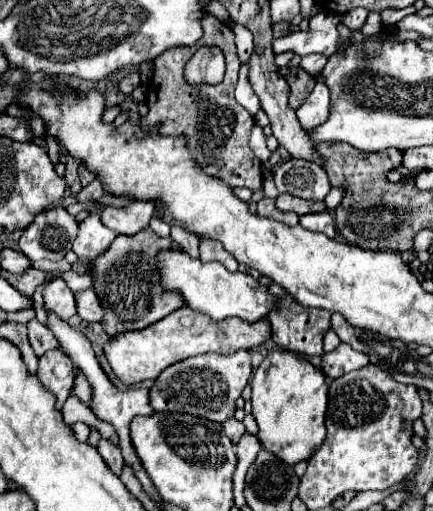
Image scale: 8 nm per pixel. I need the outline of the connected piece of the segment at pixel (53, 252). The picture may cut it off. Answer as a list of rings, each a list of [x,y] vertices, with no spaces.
[[[63,207],[41,211],[19,239],[21,253],[31,261],[51,259],[59,261],[71,249],[77,237],[79,223]]]

